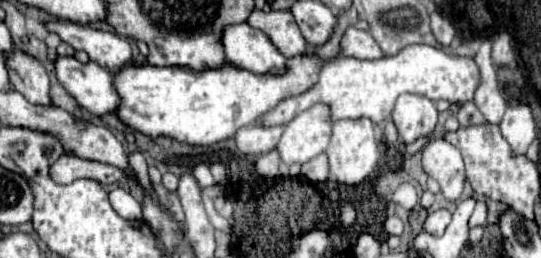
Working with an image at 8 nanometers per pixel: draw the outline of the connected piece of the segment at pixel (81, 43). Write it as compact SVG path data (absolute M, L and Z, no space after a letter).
M51 22L47 24L47 30L57 32L61 40L75 50L85 50L89 58L105 70L115 72L131 60L129 42L109 30L93 30L73 22Z

